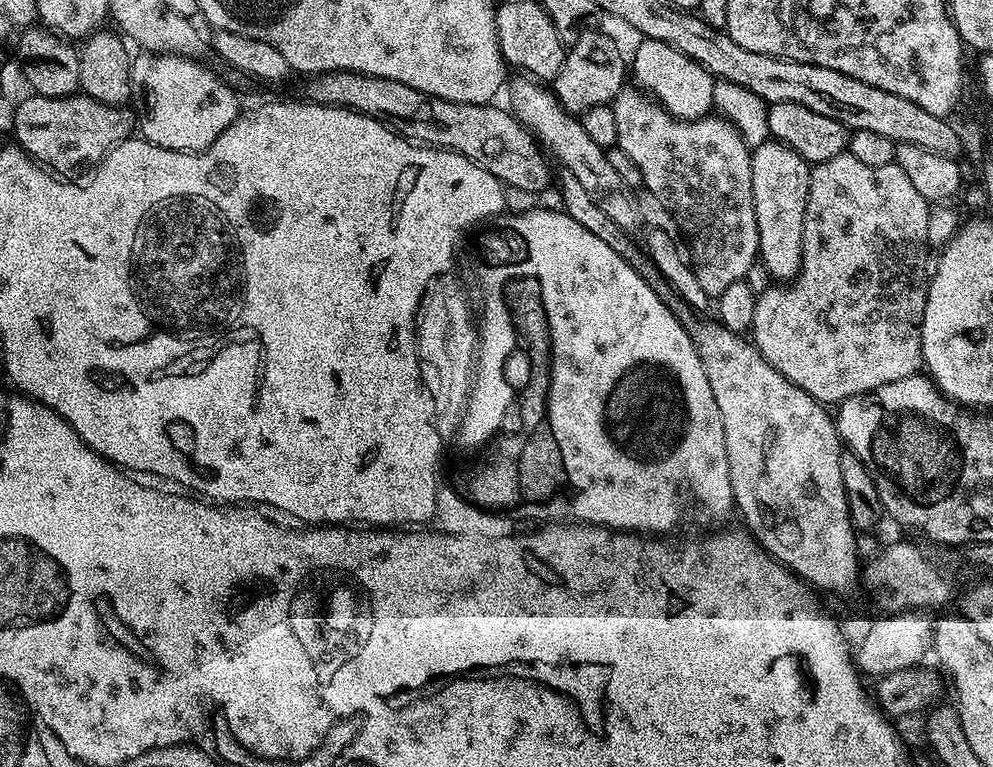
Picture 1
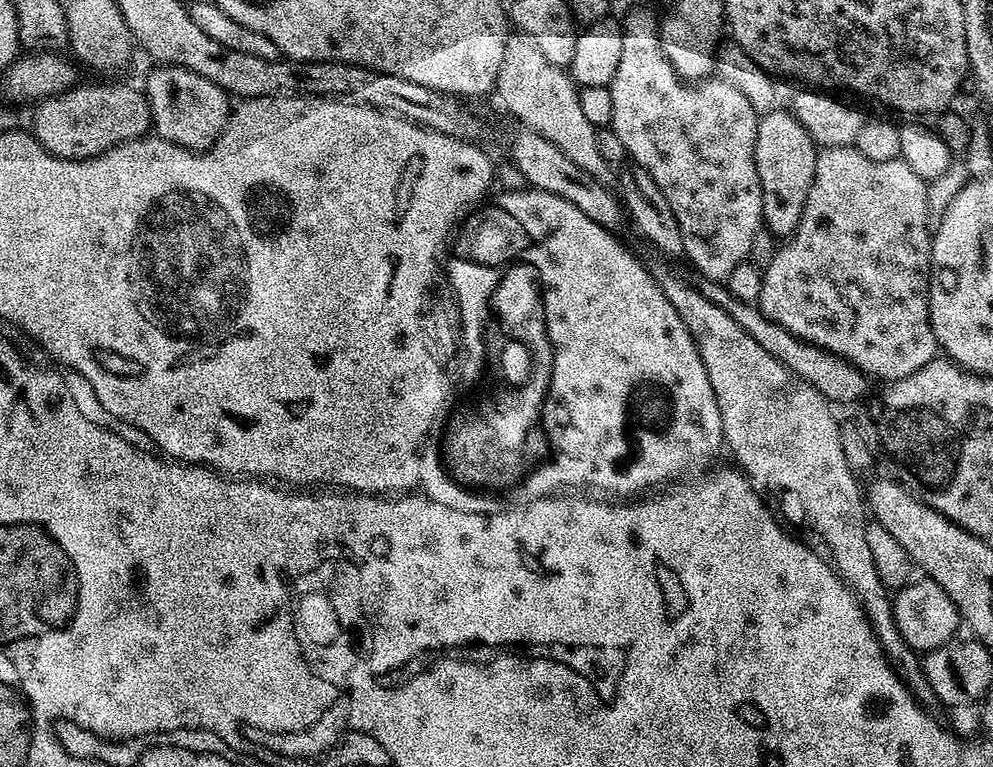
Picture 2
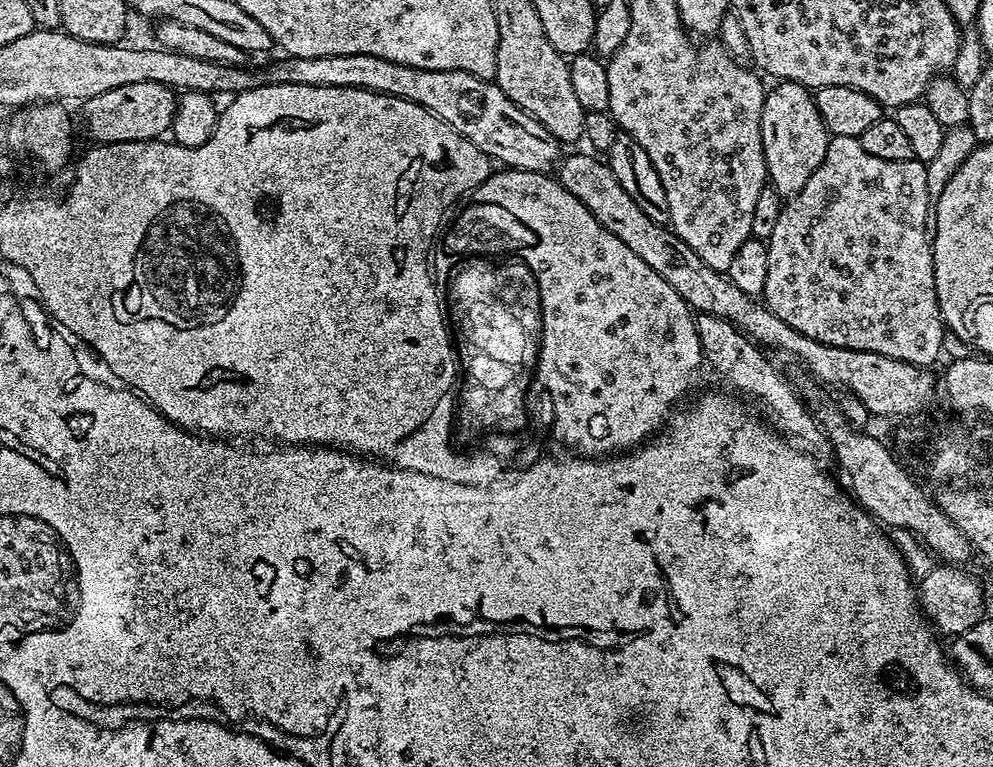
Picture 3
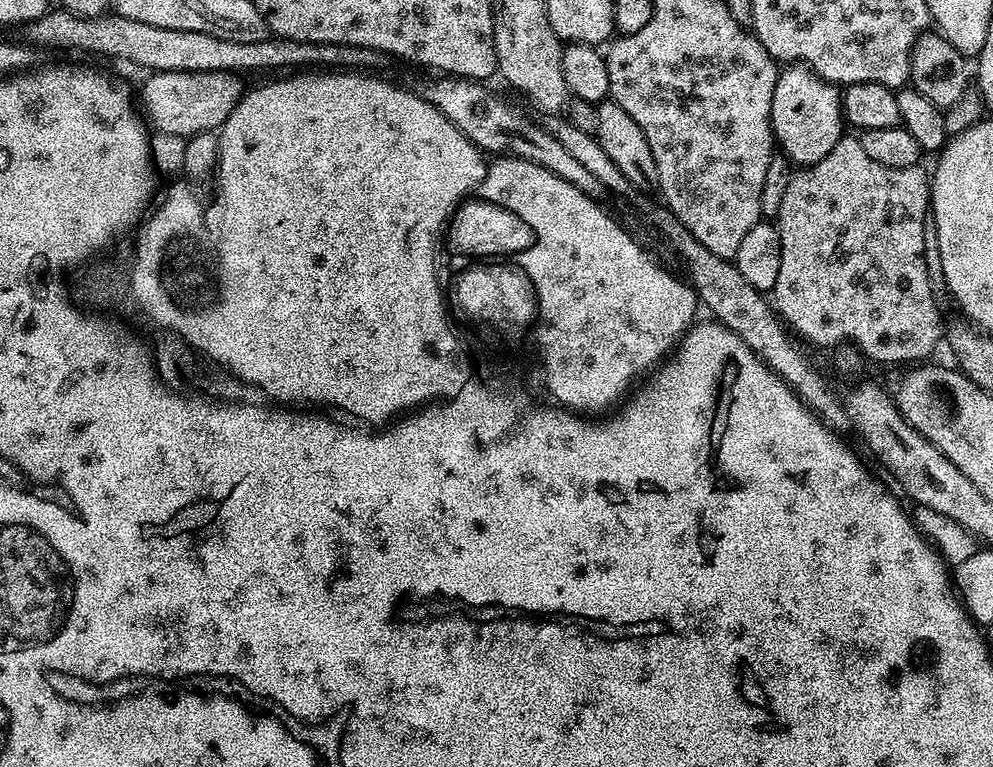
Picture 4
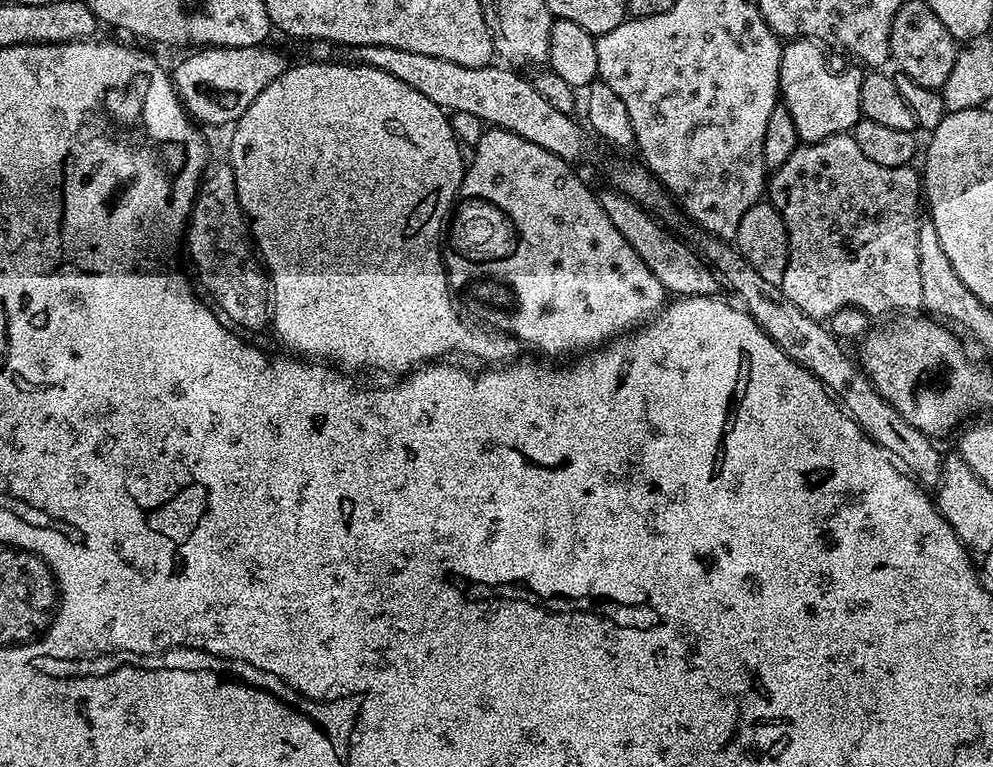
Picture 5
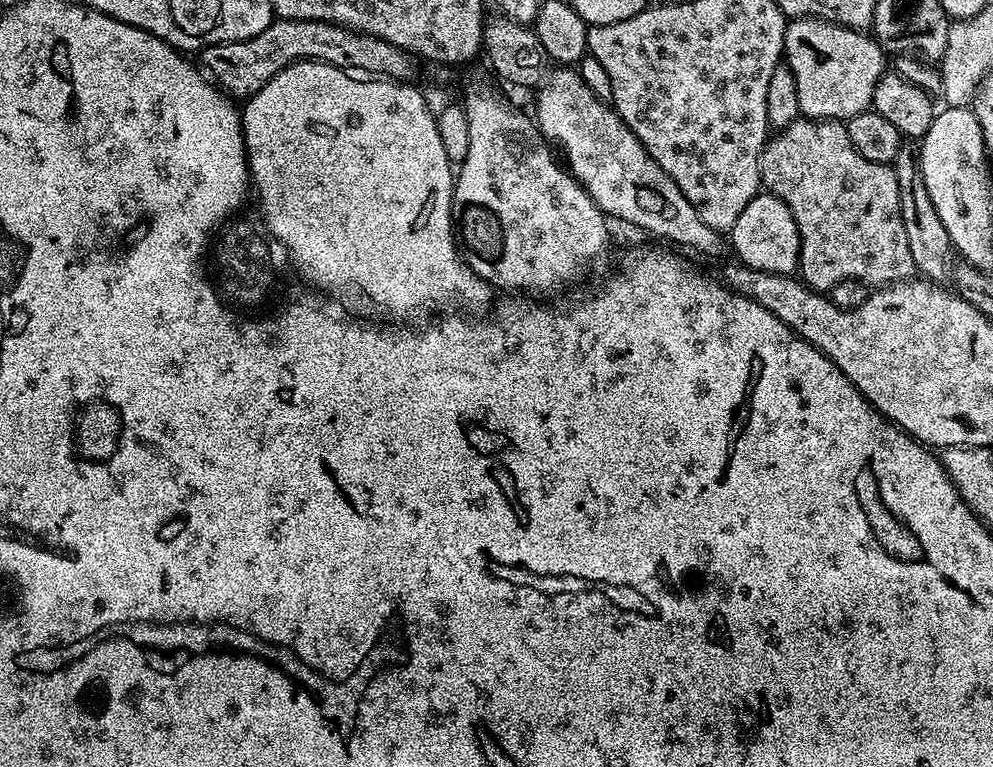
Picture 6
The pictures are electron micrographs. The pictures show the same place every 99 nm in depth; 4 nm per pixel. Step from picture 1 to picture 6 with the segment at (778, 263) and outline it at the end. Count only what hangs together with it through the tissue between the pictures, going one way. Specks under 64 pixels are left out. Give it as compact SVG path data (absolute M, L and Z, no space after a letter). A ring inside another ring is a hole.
M814 16L793 19L784 29L783 59L794 74L798 86L798 106L810 120L839 120L846 122L854 114L869 111L872 106L874 86L878 86L886 71L886 52L867 31L844 28Z

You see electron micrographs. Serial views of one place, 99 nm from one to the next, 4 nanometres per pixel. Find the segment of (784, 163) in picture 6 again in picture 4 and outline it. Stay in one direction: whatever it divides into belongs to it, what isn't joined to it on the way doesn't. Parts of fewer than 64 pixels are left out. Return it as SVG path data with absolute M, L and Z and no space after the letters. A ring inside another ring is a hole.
M841 135L840 141L834 146L834 150L830 150L830 154L826 154L826 158L822 158L822 162L814 162L807 166L801 167L799 170L793 171L789 178L789 185L786 186L786 192L782 194L781 208L777 211L774 219L775 227L780 233L780 261L778 262L778 280L774 282L770 293L771 303L774 305L775 311L778 313L781 321L797 337L805 336L812 344L821 344L826 350L832 350L840 343L850 342L855 347L860 348L861 354L869 361L877 360L880 364L900 364L899 366L907 365L909 362L924 362L929 359L928 356L936 348L936 343L941 343L942 340L942 320L940 324L940 308L936 305L936 296L932 293L932 280L928 277L928 264L924 261L924 240L926 233L923 228L923 220L930 214L930 176L927 171L923 172L923 167L915 168L891 168L890 166L882 166L882 162L874 162L874 158L870 158L870 154L866 154L866 150L862 150L862 142L855 135Z

